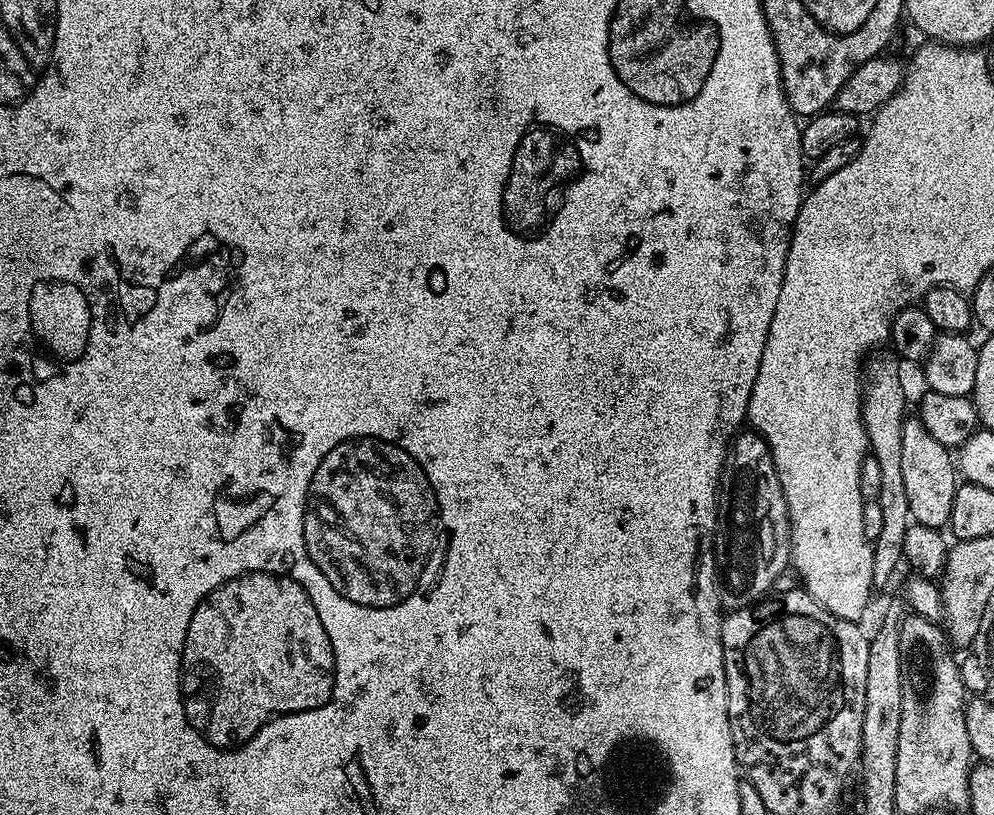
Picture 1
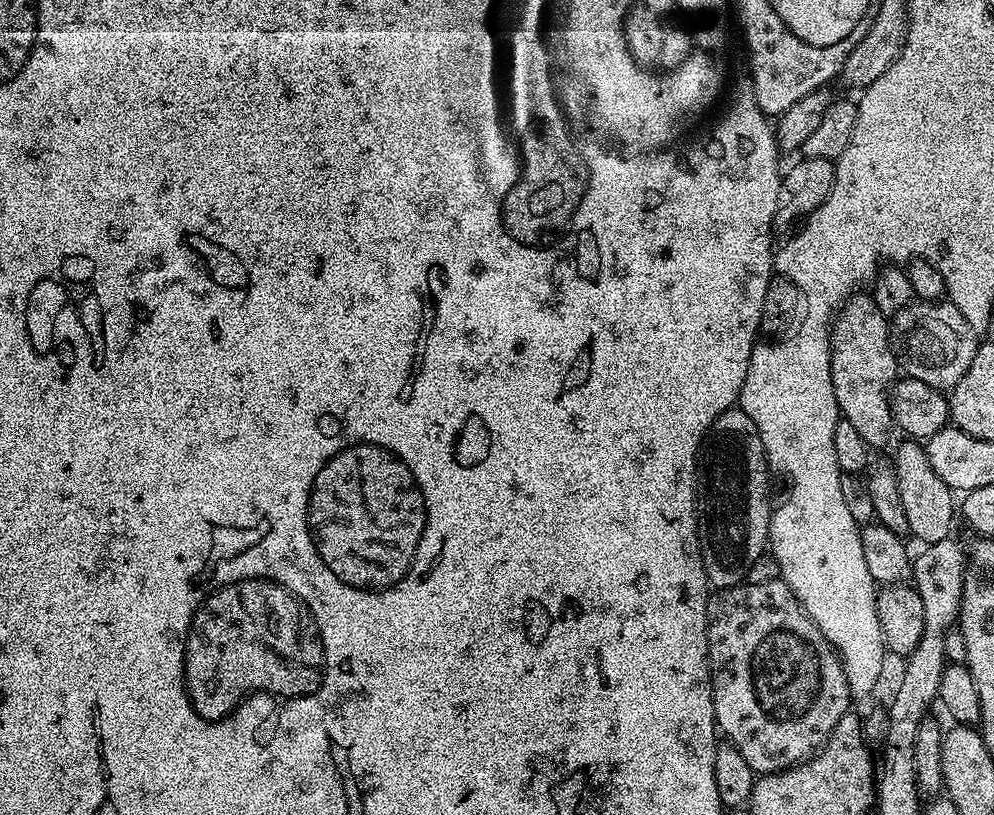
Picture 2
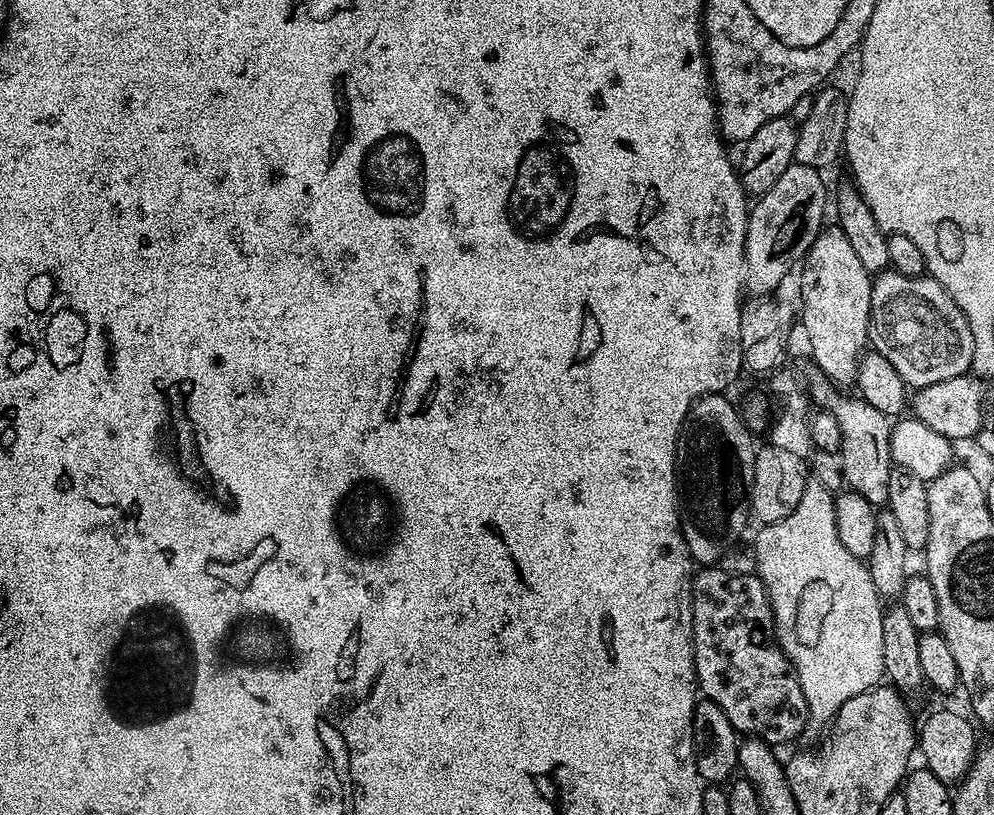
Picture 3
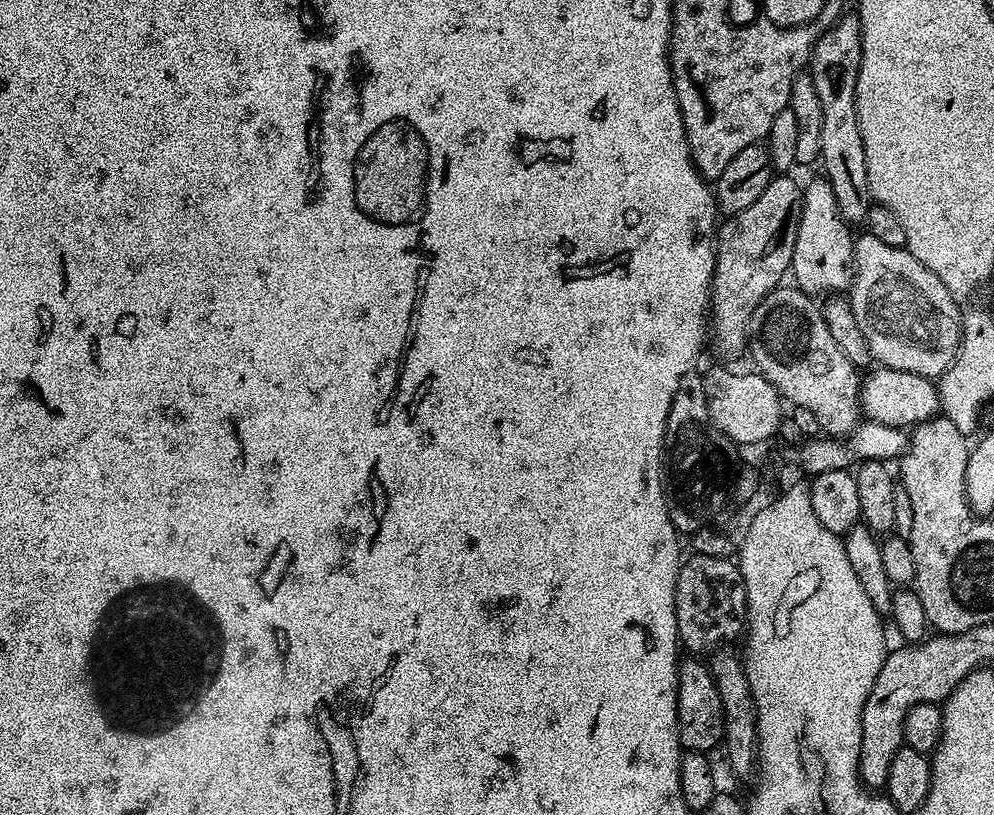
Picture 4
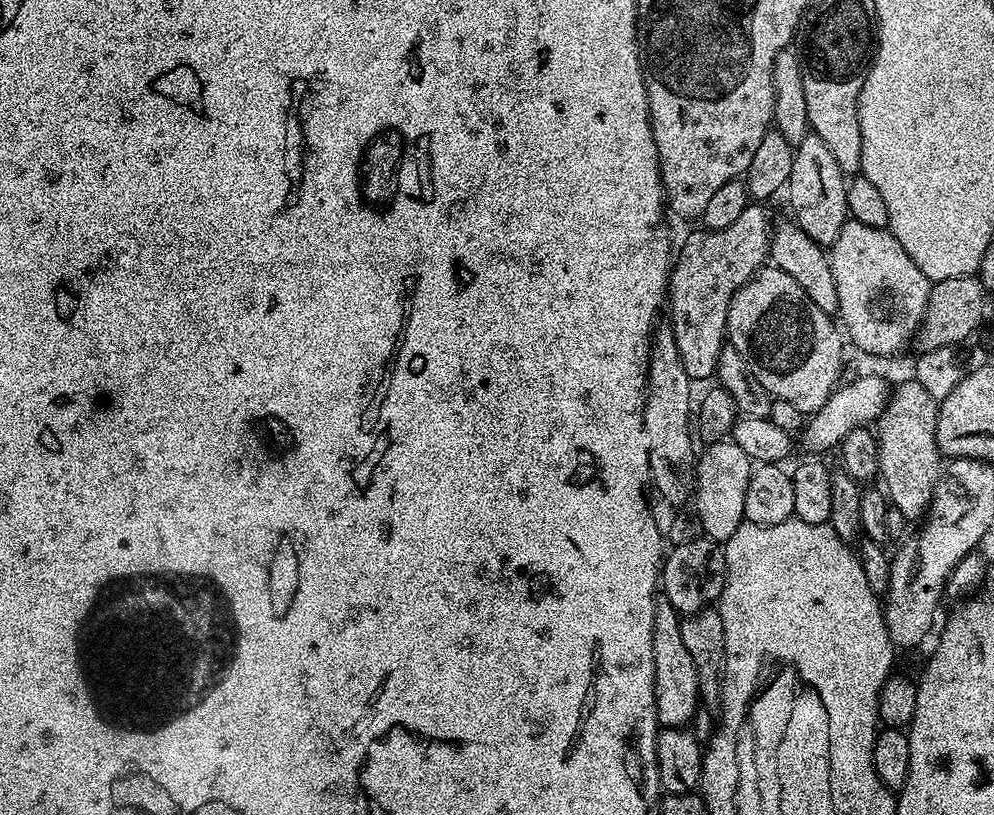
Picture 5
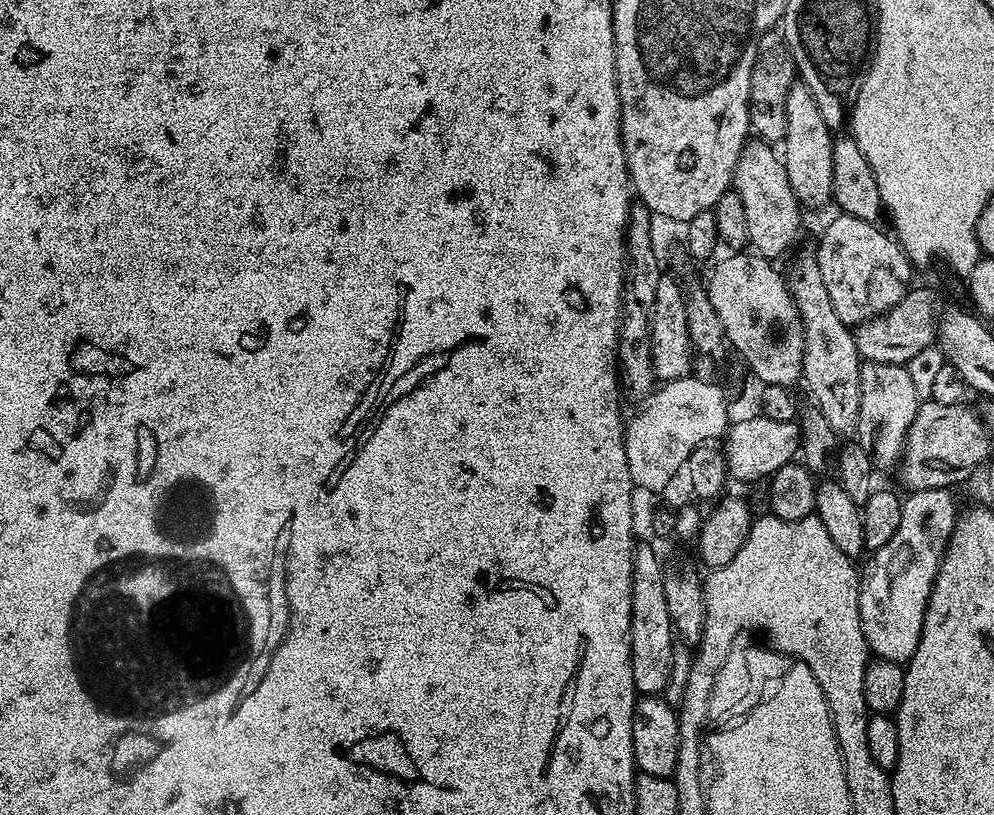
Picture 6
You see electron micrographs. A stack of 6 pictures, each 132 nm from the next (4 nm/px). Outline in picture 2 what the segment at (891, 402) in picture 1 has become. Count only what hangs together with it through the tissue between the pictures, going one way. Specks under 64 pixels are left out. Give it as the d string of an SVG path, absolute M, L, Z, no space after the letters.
M853 294L840 305L830 329L832 333L832 381L840 415L858 429L858 434L876 450L894 432L890 389L898 379L898 361L892 351L890 320L878 310L868 294Z

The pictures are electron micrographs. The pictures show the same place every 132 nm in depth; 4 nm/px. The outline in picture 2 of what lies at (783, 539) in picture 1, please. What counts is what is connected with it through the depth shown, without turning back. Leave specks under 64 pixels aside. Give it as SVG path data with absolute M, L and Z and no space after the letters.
M739 406L723 412L714 426L710 426L704 443L700 445L698 457L698 476L702 483L696 502L696 525L700 531L704 568L708 571L708 583L713 589L733 588L736 584L745 583L748 568L769 547L768 531L774 504L768 501L768 472L768 455L764 452L758 426L750 422Z

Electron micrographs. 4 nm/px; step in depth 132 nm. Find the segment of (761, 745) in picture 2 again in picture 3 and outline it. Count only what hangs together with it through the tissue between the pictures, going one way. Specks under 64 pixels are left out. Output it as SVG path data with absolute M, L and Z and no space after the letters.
M704 566L692 577L692 645L694 646L694 666L696 667L696 682L699 691L707 699L712 700L718 706L722 706L722 714L730 718L730 722L736 728L737 733L745 737L756 737L762 739L771 746L778 744L788 744L795 736L800 736L804 732L804 727L809 727L808 703L806 694L802 694L802 686L796 677L796 671L792 668L792 662L788 659L780 645L776 642L776 630L772 623L772 607L768 591L764 589L764 583L760 577L753 574L749 576L739 576L738 574L728 574L718 566Z

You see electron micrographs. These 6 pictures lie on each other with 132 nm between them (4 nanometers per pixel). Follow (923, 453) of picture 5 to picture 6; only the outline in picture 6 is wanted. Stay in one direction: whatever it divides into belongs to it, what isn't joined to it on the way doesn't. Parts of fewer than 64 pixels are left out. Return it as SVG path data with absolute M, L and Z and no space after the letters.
M882 362L860 365L860 417L858 418L858 443L872 456L877 469L884 470L899 461L910 426L920 409L922 397L914 390L910 374L903 364L886 365Z

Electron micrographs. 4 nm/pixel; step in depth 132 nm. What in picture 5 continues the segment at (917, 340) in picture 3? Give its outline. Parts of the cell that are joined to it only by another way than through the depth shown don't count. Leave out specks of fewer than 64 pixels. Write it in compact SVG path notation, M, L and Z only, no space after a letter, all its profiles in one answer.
M849 218L844 221L838 238L830 246L830 259L834 270L834 286L838 286L838 316L847 339L852 339L862 351L872 356L892 356L902 351L908 343L912 344L921 329L932 284L926 274L914 266L910 254L902 250L898 238L894 238L888 228L862 226L862 222Z

